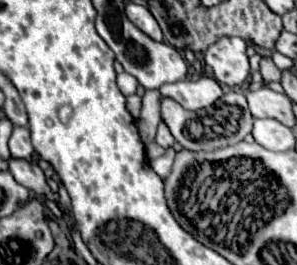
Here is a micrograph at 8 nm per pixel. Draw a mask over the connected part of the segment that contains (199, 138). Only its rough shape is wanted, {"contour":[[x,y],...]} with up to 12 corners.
{"contour":[[241,93],[187,111],[161,101],[161,119],[187,151],[217,151],[253,131]]}

